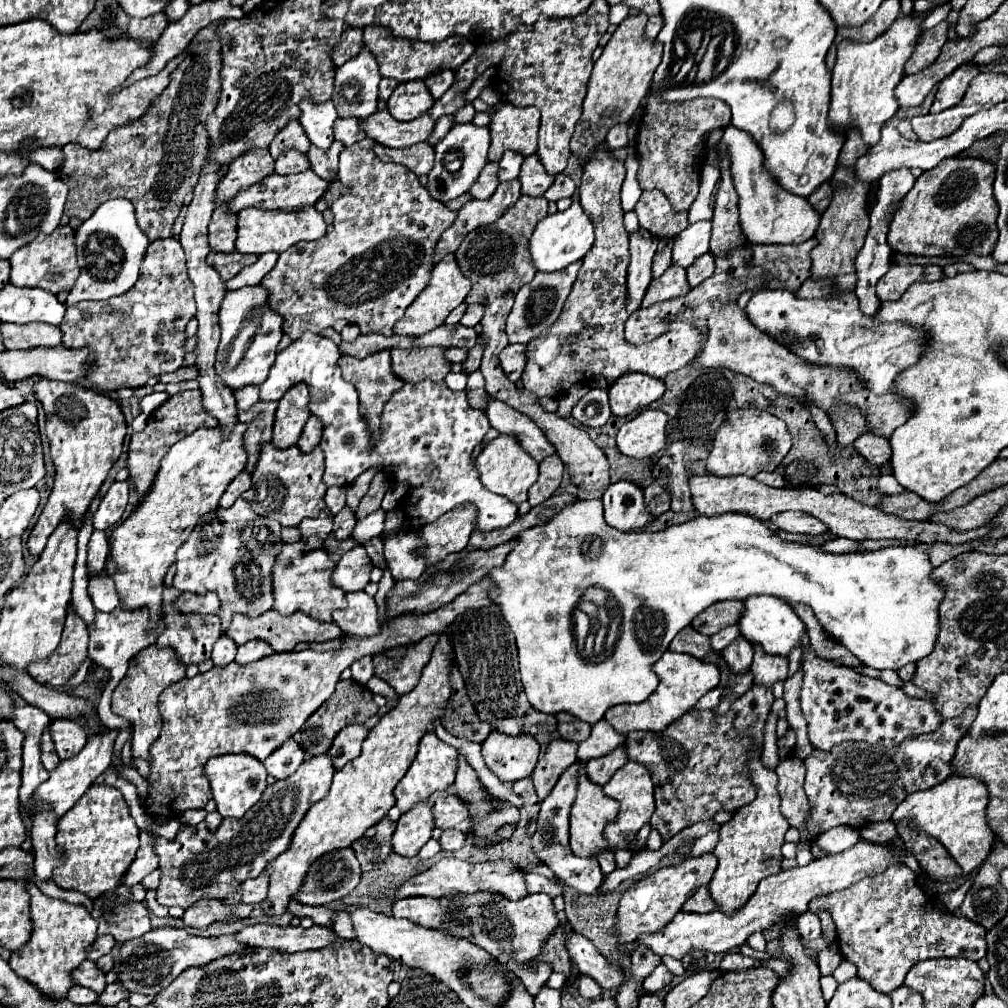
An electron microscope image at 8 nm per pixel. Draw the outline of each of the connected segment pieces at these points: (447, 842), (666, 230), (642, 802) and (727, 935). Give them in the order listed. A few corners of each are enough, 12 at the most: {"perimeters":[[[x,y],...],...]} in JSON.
{"perimeters":[[[458,829],[442,831],[444,851],[456,851],[464,845],[466,833]],[[658,189],[644,191],[634,211],[656,237],[688,227],[686,211],[672,211]],[[628,761],[602,787],[620,803],[604,829],[610,849],[626,849],[654,813],[644,765]],[[858,841],[762,879],[742,911],[680,911],[642,935],[660,957],[726,953],[812,897],[902,863],[904,849]]]}

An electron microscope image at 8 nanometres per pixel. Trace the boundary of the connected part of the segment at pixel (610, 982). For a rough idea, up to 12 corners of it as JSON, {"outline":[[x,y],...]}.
{"outline":[[568,931],[564,947],[578,973],[600,987],[622,983],[608,963],[580,933]]}

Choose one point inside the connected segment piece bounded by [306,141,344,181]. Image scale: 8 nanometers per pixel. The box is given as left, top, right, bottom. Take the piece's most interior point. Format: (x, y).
(325, 163)

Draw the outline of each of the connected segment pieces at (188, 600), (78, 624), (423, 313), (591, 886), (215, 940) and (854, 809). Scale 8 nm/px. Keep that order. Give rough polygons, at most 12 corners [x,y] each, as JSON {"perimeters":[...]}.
{"perimeters":[[[186,591],[176,601],[182,613],[214,613],[222,601],[212,591],[190,595]],[[70,609],[60,645],[28,673],[64,687],[88,657],[86,623]],[[454,255],[394,325],[394,335],[440,327],[470,291]],[[578,765],[542,801],[534,855],[564,887],[596,893],[604,875],[594,857],[568,847]],[[158,927],[120,945],[118,981],[158,995],[246,945]],[[976,705],[898,747],[846,741],[806,759],[814,839],[888,821],[950,777]]]}

